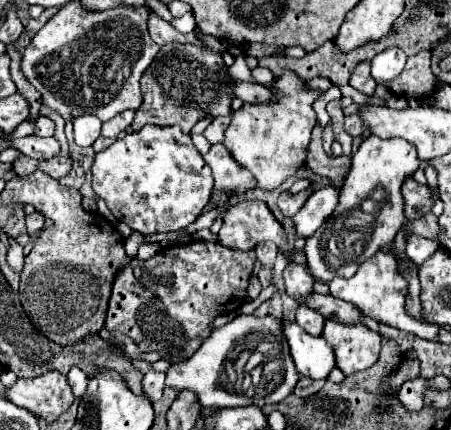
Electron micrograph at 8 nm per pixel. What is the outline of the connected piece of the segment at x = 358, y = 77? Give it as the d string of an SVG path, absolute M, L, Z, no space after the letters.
M370 60L360 62L360 64L352 70L352 76L350 76L350 82L348 82L348 84L350 84L354 90L362 92L362 94L368 94L368 96L374 94L376 82L374 82L374 78L370 76Z

